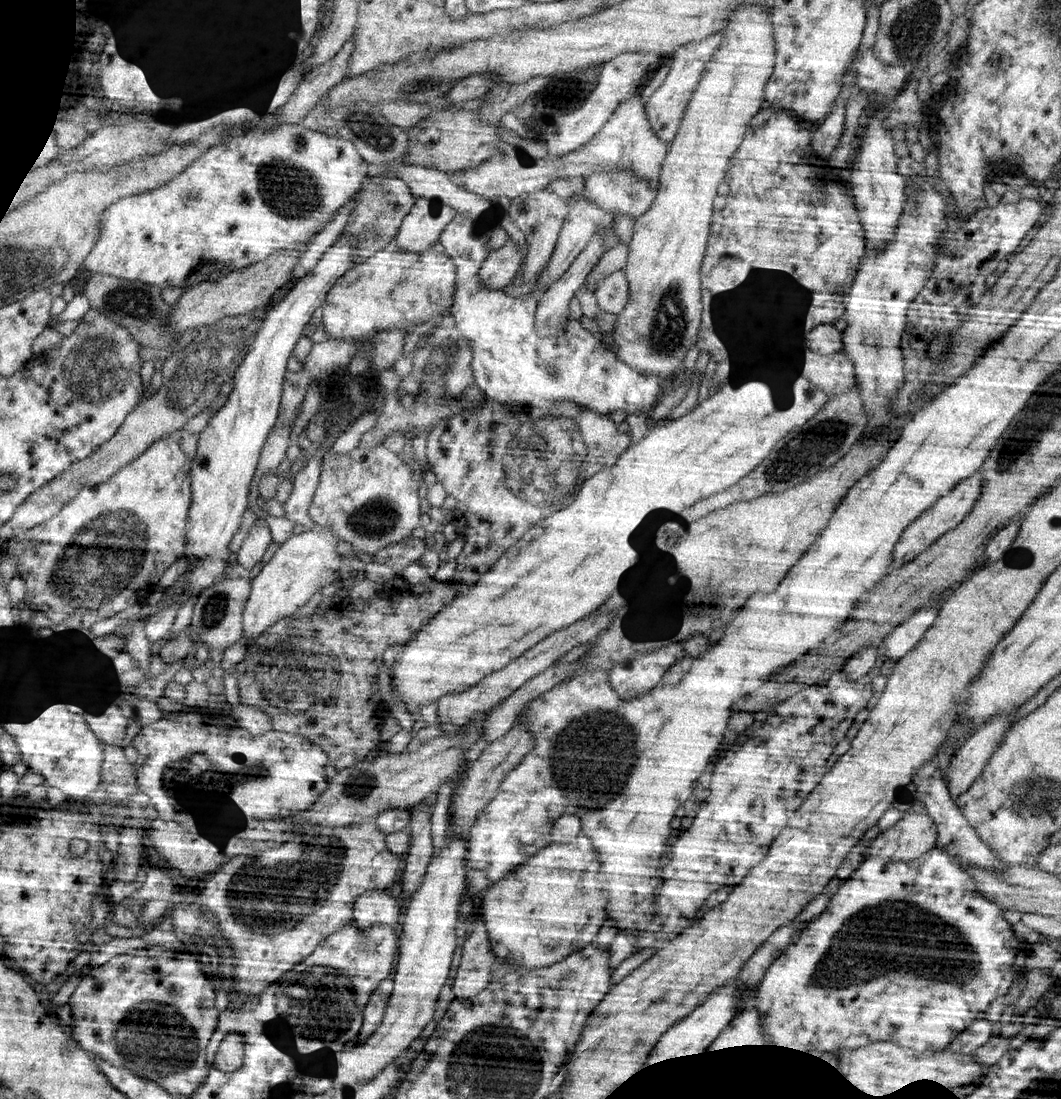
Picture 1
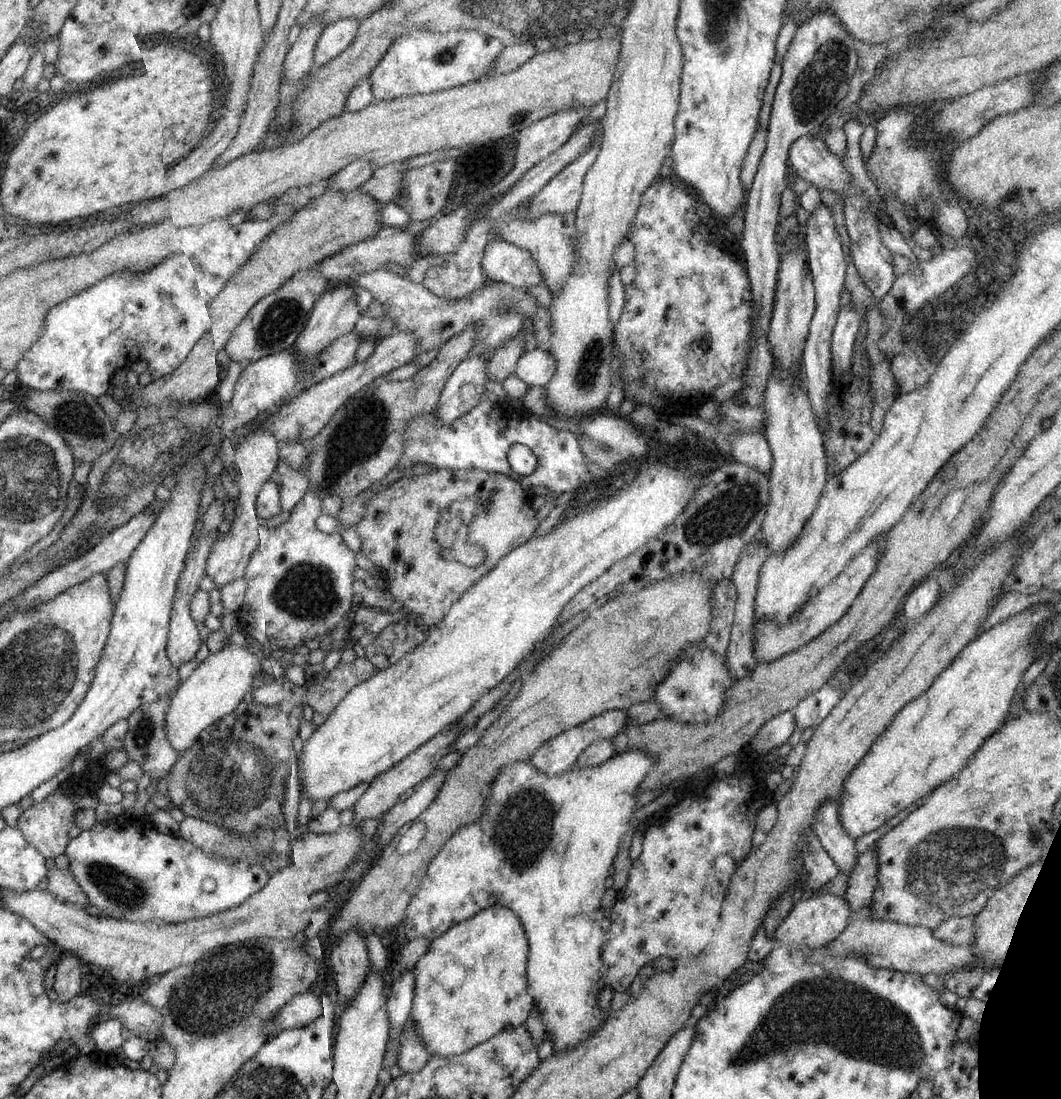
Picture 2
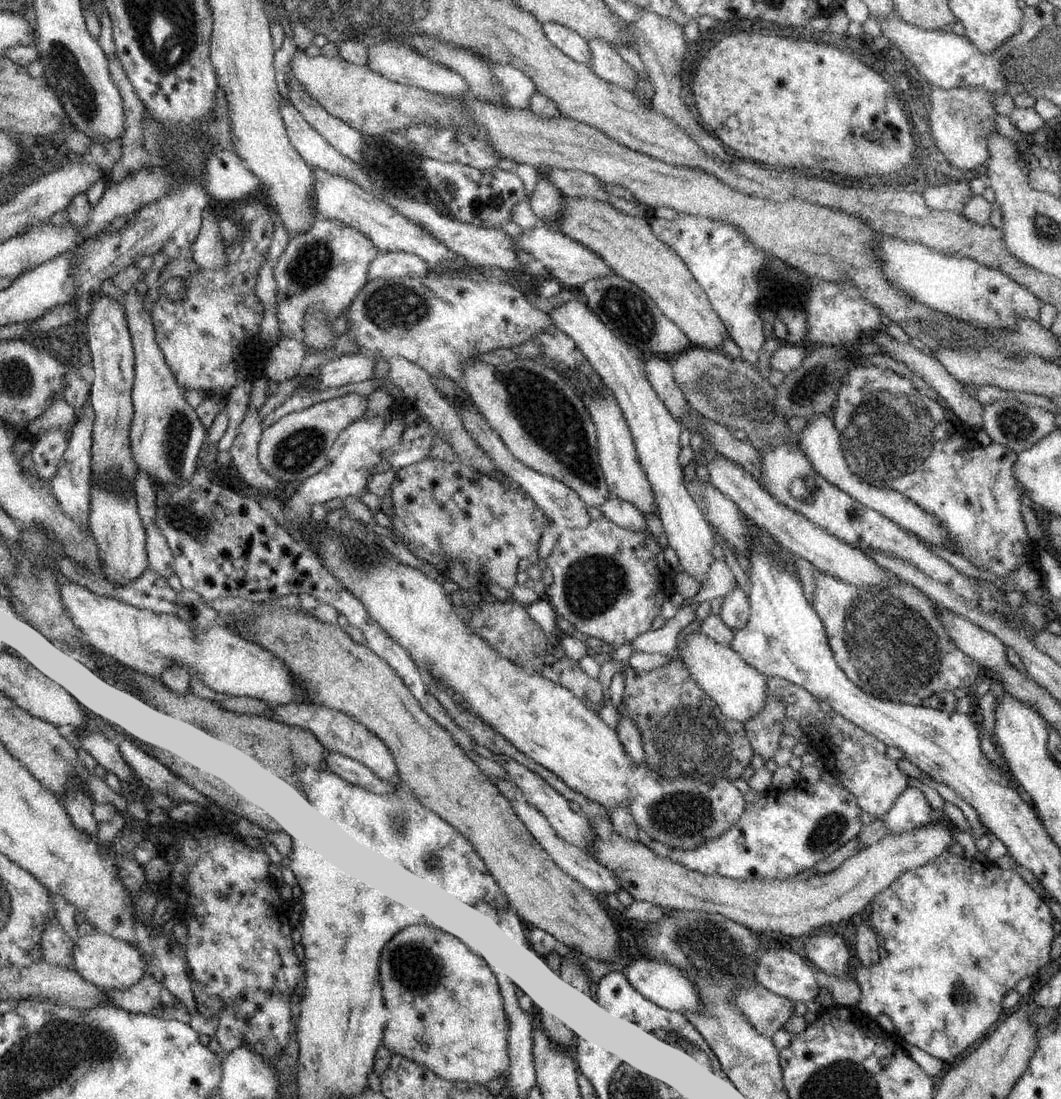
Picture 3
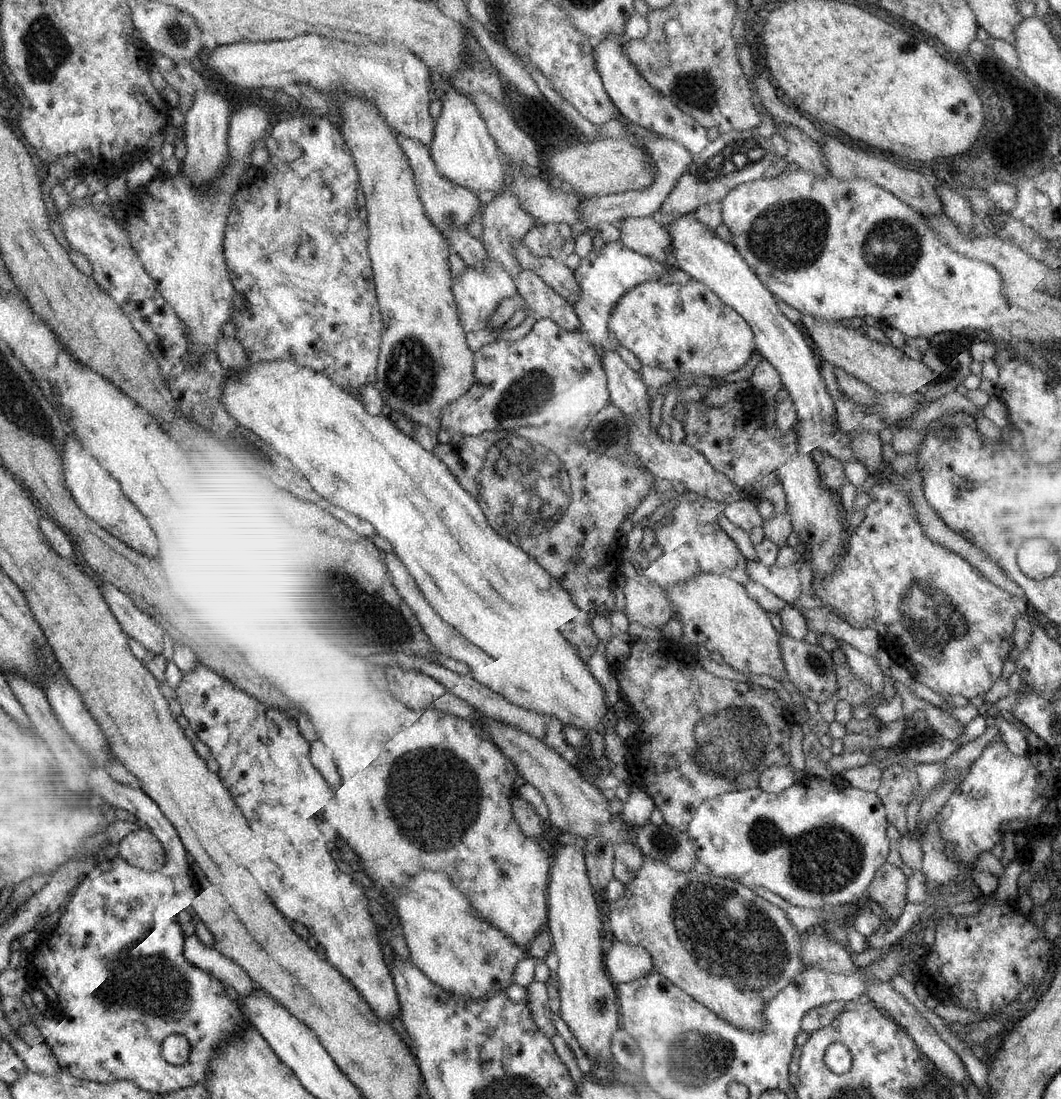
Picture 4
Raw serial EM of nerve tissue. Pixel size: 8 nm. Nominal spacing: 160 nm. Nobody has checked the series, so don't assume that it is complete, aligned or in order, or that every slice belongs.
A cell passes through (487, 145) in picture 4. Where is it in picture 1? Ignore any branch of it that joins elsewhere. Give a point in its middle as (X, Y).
(628, 144)

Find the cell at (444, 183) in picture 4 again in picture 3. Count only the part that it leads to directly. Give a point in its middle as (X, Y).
(398, 264)

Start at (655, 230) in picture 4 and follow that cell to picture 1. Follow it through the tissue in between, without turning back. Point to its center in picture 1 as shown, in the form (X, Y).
(422, 229)

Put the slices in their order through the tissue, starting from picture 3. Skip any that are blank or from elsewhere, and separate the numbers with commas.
3, 2, 1, 4

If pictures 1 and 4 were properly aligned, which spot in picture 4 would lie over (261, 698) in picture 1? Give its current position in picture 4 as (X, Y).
(767, 762)

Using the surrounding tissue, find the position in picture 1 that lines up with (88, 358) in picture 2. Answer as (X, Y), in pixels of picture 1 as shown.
(170, 252)

